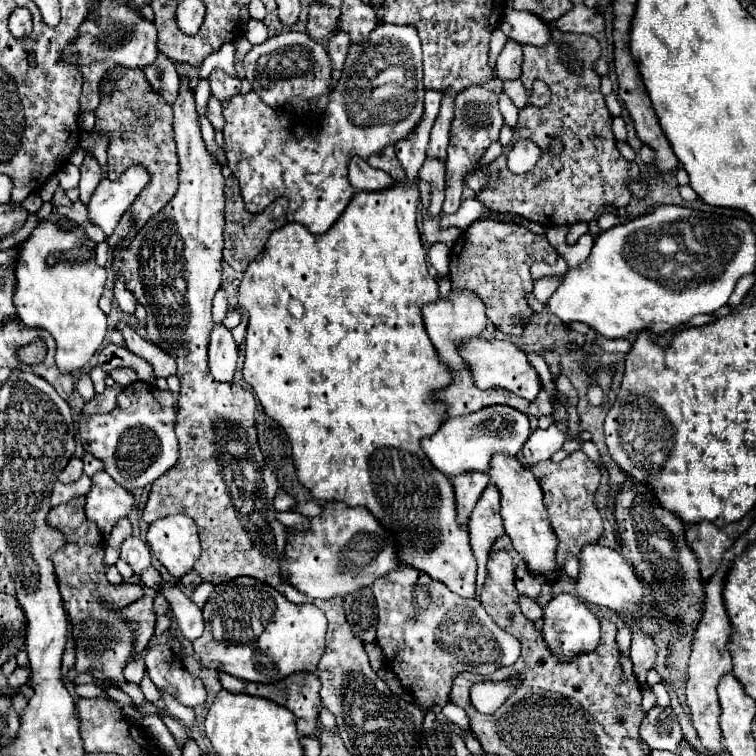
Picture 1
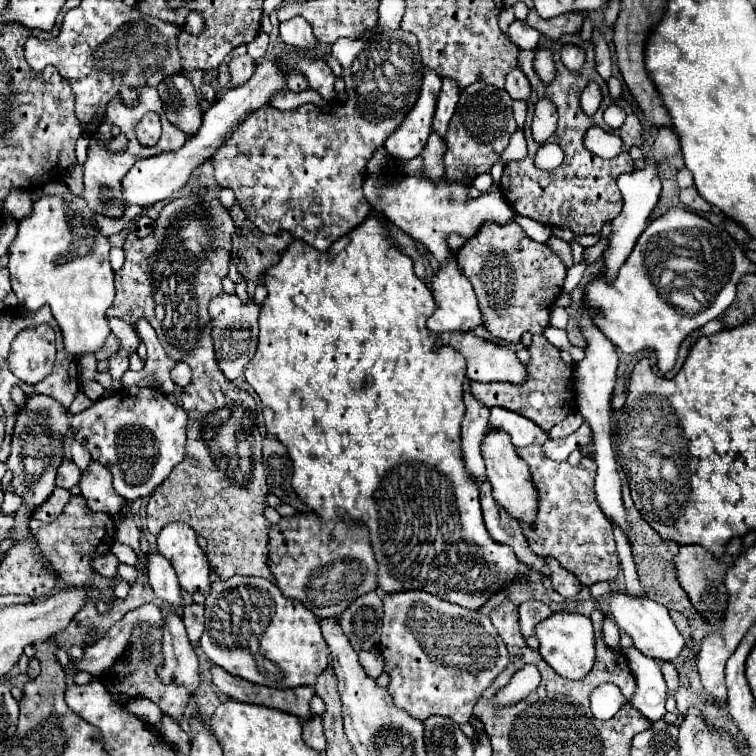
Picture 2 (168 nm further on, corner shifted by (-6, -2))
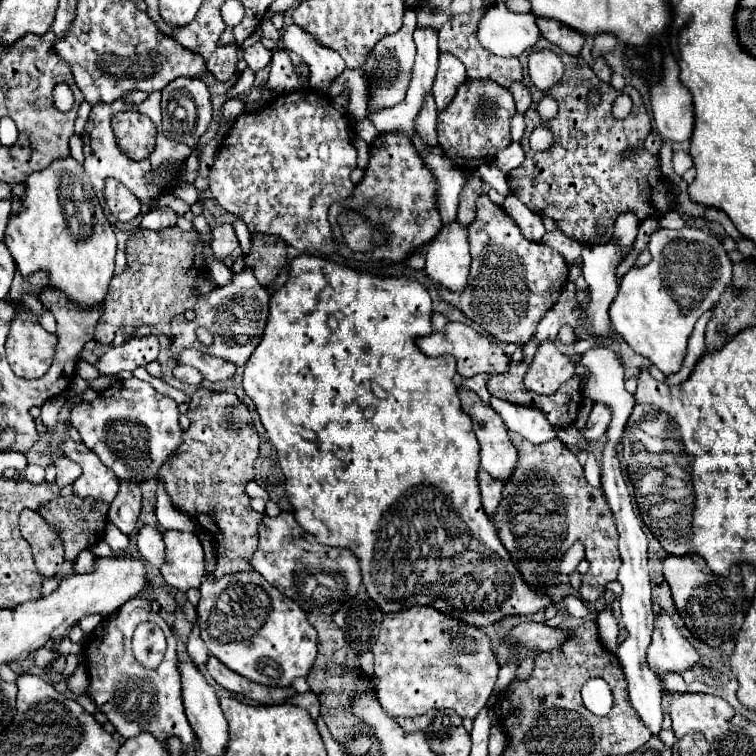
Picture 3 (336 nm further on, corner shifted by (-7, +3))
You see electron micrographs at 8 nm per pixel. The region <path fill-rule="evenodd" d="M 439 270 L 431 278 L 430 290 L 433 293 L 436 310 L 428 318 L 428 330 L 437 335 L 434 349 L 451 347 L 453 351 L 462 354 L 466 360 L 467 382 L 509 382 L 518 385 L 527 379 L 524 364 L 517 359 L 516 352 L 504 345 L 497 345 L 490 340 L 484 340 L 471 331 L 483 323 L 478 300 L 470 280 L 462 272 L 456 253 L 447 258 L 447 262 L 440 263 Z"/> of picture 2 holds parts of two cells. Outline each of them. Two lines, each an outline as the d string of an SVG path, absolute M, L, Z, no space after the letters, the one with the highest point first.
M452 253L447 258L447 262L440 263L439 270L431 278L430 290L433 293L436 310L428 318L428 330L435 335L443 333L471 332L474 328L483 323L478 300L470 280L462 272L460 263L456 258L456 253Z
M472 332L443 333L437 335L434 349L451 347L453 351L462 354L466 360L467 382L509 382L518 385L527 379L527 370L524 364L517 359L516 352L504 345L497 345L490 340L484 340Z

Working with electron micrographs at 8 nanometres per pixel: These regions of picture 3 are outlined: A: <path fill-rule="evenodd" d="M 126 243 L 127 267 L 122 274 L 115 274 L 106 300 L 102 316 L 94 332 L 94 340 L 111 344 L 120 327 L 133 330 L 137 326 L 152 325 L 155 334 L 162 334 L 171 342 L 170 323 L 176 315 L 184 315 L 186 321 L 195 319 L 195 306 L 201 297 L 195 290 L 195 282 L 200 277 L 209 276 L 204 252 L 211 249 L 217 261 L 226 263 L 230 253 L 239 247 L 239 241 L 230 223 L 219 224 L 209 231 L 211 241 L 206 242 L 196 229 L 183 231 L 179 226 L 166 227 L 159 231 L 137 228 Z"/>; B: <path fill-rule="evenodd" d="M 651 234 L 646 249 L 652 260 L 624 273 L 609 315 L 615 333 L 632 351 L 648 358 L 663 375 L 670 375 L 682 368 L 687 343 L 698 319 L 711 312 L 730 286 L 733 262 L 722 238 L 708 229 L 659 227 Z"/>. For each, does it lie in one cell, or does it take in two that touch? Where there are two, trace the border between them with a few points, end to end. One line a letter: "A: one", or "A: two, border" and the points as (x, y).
A: one
B: one

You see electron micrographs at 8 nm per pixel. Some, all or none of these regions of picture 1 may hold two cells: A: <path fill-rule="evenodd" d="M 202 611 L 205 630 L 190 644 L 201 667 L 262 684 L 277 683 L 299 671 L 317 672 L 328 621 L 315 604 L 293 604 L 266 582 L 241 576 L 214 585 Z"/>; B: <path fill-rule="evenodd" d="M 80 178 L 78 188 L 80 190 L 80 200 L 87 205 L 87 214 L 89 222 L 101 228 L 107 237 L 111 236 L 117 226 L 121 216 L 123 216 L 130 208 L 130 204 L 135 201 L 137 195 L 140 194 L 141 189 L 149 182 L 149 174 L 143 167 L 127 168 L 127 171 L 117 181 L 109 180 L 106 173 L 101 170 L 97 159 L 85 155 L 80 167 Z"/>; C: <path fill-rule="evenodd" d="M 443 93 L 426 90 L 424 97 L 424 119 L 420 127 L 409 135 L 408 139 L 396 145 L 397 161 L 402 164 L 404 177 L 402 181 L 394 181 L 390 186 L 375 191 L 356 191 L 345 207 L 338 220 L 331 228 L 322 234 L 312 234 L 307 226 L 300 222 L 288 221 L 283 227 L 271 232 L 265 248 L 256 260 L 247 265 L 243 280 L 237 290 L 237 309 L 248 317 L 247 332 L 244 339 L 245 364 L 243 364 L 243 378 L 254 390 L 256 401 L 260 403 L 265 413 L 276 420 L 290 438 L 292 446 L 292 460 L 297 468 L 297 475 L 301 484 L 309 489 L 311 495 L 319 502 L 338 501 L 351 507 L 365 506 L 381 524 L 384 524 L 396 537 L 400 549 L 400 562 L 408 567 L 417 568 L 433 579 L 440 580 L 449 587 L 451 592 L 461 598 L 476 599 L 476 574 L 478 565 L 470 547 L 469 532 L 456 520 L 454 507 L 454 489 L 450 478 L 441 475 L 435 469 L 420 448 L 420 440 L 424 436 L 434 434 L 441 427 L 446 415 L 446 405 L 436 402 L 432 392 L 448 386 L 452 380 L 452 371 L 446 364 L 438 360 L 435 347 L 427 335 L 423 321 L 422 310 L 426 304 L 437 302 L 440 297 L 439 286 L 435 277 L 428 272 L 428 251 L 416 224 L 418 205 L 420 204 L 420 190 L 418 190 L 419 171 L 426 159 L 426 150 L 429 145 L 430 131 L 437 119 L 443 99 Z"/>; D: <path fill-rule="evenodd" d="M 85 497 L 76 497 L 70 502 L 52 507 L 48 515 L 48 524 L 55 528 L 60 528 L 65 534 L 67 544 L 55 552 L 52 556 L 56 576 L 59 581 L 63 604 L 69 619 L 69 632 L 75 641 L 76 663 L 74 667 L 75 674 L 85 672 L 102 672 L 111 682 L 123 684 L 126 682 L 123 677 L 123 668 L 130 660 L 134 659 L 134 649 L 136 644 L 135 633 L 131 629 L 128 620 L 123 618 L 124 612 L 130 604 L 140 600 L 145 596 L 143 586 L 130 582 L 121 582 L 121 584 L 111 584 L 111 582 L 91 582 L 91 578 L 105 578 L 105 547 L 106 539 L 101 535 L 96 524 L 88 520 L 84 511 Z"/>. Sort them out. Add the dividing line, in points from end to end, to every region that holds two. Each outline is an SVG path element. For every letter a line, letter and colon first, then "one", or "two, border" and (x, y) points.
A: one
B: two, border (105, 177), (96, 185), (87, 204)
C: one
D: one

